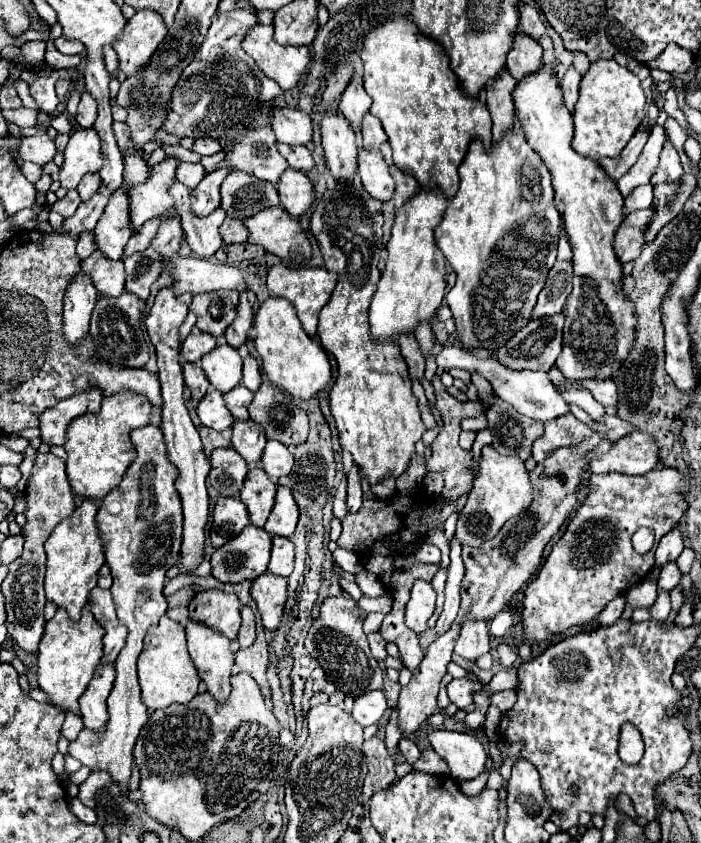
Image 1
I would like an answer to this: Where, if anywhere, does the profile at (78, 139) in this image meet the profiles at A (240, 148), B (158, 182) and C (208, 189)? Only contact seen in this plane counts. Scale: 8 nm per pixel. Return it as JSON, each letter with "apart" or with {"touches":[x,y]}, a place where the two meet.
{"A":"apart","B":"apart","C":"apart"}

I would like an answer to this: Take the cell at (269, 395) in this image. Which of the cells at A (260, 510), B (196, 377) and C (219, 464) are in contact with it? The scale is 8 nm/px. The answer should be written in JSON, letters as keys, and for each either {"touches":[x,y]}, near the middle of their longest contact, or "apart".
{"A":"apart","B":"apart","C":"apart"}

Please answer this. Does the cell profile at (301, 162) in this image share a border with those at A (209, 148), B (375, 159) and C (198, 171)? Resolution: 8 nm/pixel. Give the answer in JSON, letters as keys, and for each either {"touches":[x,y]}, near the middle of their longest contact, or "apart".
{"A":"apart","B":"apart","C":"apart"}

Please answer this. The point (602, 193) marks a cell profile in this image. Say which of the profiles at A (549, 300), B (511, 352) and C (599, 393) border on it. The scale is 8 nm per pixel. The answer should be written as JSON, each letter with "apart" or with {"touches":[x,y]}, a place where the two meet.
{"A":{"touches":[572,285]},"B":{"touches":[562,338]},"C":{"touches":[596,379]}}

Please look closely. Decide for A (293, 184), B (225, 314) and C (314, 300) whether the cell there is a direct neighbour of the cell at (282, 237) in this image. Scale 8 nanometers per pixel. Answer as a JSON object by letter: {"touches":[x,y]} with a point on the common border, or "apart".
{"A":{"touches":[289,212]},"B":"apart","C":{"touches":[293,265]}}

